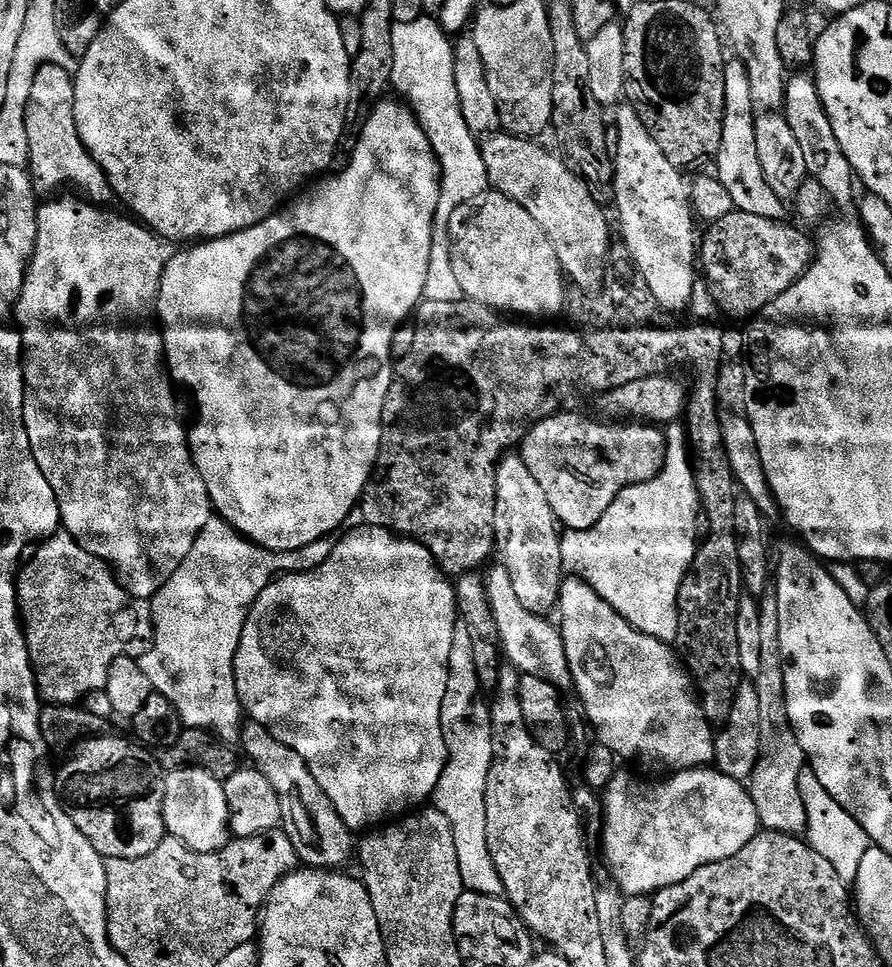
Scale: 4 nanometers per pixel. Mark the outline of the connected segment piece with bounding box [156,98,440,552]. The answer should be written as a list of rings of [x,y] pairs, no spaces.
[[[396,98],[381,100],[379,106],[374,110],[374,114],[370,114],[370,118],[358,138],[358,146],[350,158],[348,167],[344,171],[329,175],[324,179],[313,183],[307,191],[297,195],[287,206],[273,212],[270,218],[266,218],[260,224],[255,224],[253,228],[247,228],[229,236],[220,236],[216,240],[196,242],[191,246],[185,247],[188,249],[185,252],[178,253],[177,256],[169,255],[164,265],[160,293],[156,299],[158,323],[164,333],[164,359],[166,367],[173,381],[177,385],[185,384],[192,391],[193,398],[196,399],[196,412],[200,417],[197,418],[196,425],[191,425],[188,434],[188,449],[192,452],[194,466],[198,470],[198,474],[202,474],[202,482],[206,482],[206,490],[212,499],[212,507],[215,515],[219,519],[224,520],[235,532],[239,532],[241,536],[246,537],[247,540],[251,540],[253,544],[257,544],[259,548],[274,550],[275,552],[302,550],[302,546],[310,546],[310,542],[318,542],[323,536],[331,536],[339,533],[347,525],[348,515],[351,512],[357,511],[360,498],[364,494],[364,488],[368,484],[370,477],[372,477],[372,472],[376,469],[376,459],[380,453],[380,443],[382,442],[382,406],[386,402],[386,394],[390,390],[394,375],[392,343],[394,342],[395,332],[400,328],[401,324],[405,323],[415,313],[418,305],[424,300],[426,274],[430,270],[432,223],[434,222],[434,214],[438,208],[438,198],[440,197],[440,164],[437,162],[434,150],[430,146],[430,140],[426,138],[426,134],[422,130],[420,123],[416,120],[416,115],[412,112],[412,109]]]

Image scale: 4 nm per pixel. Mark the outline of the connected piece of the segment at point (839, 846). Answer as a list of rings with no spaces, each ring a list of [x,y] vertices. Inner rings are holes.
[[[805,766],[802,774],[798,774],[798,790],[802,790],[802,806],[806,808],[808,844],[818,850],[818,854],[822,854],[822,858],[826,858],[834,870],[838,870],[838,878],[842,878],[844,884],[855,885],[862,858],[870,846],[866,830],[862,830],[862,826],[858,826],[858,822],[854,822],[854,818],[850,818],[850,814],[846,814],[846,810],[842,810],[834,798],[830,798],[830,790],[818,782],[818,774],[814,774],[812,768]]]

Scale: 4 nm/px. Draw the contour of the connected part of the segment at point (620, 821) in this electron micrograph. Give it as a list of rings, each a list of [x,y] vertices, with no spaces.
[[[714,766],[703,768],[686,768],[671,773],[669,780],[643,780],[632,772],[617,771],[616,777],[608,784],[602,792],[602,810],[604,806],[604,864],[608,867],[611,883],[621,889],[625,897],[630,896],[652,896],[661,892],[666,886],[674,886],[678,882],[686,882],[694,870],[702,866],[710,866],[710,862],[722,862],[722,858],[734,858],[746,842],[750,842],[761,832],[758,810],[754,810],[752,795],[748,793],[747,787],[741,781],[734,778],[726,778],[726,774],[719,772]]]

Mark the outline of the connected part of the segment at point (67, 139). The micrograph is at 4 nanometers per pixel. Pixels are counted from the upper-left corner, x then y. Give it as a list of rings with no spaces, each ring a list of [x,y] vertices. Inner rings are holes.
[[[60,62],[43,64],[34,74],[34,87],[30,90],[30,102],[26,106],[26,138],[30,138],[30,154],[28,155],[28,168],[30,175],[37,189],[55,193],[57,190],[64,190],[67,184],[73,184],[91,203],[101,206],[111,205],[114,200],[112,187],[108,184],[108,179],[104,177],[104,172],[94,162],[94,158],[82,146],[82,138],[78,138],[78,126],[74,122],[74,86],[76,81],[71,71],[64,69],[65,65]]]

